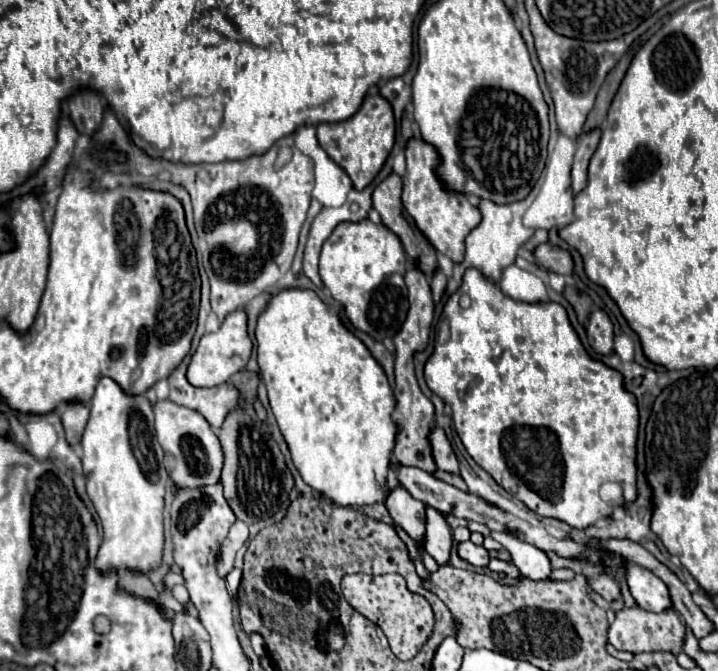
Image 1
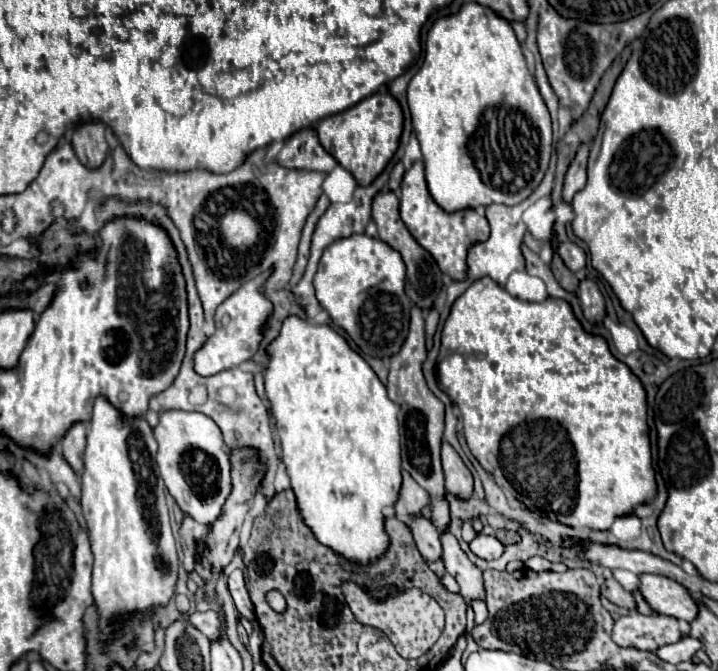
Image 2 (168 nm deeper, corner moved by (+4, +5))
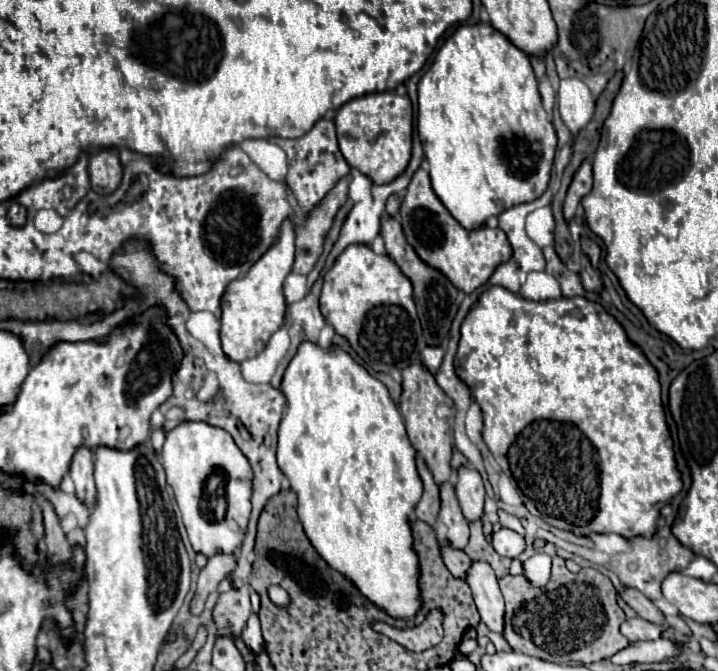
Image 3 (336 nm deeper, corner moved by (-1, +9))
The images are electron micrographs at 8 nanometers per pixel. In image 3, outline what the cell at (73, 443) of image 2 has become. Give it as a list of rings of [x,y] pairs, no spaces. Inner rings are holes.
[[[80,446],[72,458],[70,476],[76,484],[76,496],[86,504],[92,506],[96,500],[96,488],[94,488],[94,464],[92,464],[92,452],[86,446]]]

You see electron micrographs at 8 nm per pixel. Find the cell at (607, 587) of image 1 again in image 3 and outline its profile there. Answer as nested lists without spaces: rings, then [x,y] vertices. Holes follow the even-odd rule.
[[[624,588],[622,592],[618,592],[618,596],[620,596],[630,608],[634,608],[640,618],[644,618],[644,620],[648,620],[648,622],[654,622],[654,624],[664,622],[662,612],[660,612],[642,592],[638,592],[638,590],[634,590],[634,588]]]

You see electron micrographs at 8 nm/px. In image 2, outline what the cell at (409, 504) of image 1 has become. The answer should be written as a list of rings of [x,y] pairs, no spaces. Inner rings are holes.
[[[415,516],[413,524],[409,524],[409,528],[413,530],[413,538],[415,544],[421,552],[421,556],[427,562],[437,562],[443,556],[443,548],[441,548],[441,538],[435,530],[435,526],[429,522],[429,518],[425,516]]]

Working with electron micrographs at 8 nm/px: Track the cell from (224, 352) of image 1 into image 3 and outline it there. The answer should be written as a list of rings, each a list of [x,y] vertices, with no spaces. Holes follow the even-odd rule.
[[[286,220],[280,228],[278,242],[248,270],[244,278],[234,280],[222,298],[220,338],[222,350],[230,360],[242,362],[254,358],[264,350],[272,334],[284,324],[286,304],[282,284],[284,278],[290,274],[292,264],[294,264],[294,228],[292,222]]]

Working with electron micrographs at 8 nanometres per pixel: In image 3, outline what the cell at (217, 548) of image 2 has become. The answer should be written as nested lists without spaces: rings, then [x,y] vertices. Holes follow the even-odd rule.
[[[214,554],[214,558],[208,560],[208,564],[200,572],[196,596],[192,600],[192,612],[194,614],[202,614],[208,594],[214,592],[218,582],[228,578],[234,568],[236,568],[236,556],[234,554]]]

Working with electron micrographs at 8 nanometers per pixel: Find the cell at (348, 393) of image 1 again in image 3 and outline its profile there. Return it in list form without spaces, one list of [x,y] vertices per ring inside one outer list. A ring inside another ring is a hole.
[[[310,340],[300,342],[296,354],[292,356],[292,360],[282,376],[280,390],[286,398],[286,412],[282,416],[280,430],[278,430],[278,466],[290,478],[292,490],[298,496],[298,518],[304,526],[306,536],[310,538],[310,542],[318,550],[318,554],[334,570],[338,570],[340,574],[350,578],[370,602],[374,602],[378,608],[386,610],[394,618],[412,618],[420,608],[420,590],[418,590],[418,556],[412,550],[412,532],[408,526],[408,514],[414,510],[416,502],[422,496],[422,480],[416,472],[416,462],[414,462],[416,450],[412,448],[412,444],[406,436],[404,418],[402,418],[396,402],[390,398],[386,386],[380,380],[376,380],[374,376],[370,376],[370,372],[364,366],[354,362],[354,358],[346,350],[342,350],[340,346],[334,346],[334,344],[324,348],[318,342],[310,342]]]

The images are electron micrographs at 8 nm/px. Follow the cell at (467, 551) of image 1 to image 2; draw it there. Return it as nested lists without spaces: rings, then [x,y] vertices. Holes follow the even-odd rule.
[[[479,534],[471,544],[469,548],[473,550],[473,554],[477,554],[479,558],[485,558],[485,560],[495,560],[495,558],[501,558],[505,546],[495,538],[495,536],[485,536],[485,534]]]

